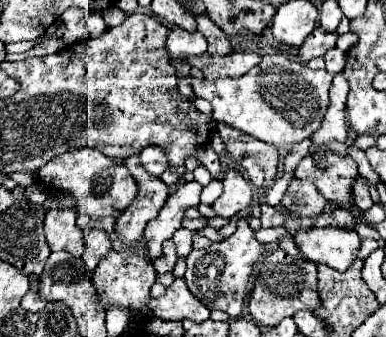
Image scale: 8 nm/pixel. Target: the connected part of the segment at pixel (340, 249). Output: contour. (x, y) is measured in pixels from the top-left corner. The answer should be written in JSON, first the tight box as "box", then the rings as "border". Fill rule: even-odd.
{"box":[295,227,361,273],"border":[[[335,227],[301,229],[295,235],[295,243],[309,261],[323,263],[339,273],[351,267],[361,249],[361,239],[355,231]]]}

